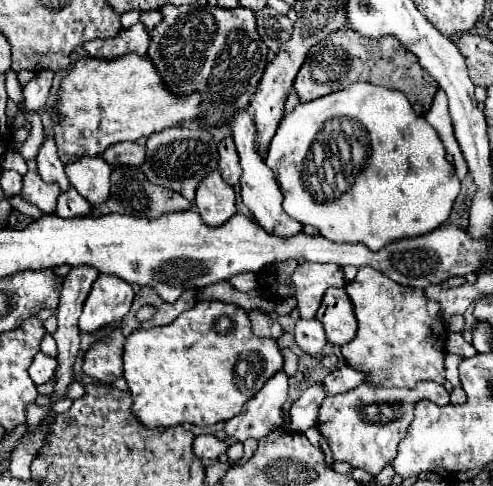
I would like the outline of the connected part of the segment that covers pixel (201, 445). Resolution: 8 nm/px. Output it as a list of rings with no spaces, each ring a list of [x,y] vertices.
[[[202,434],[194,440],[194,454],[202,460],[218,460],[218,456],[228,452],[228,448],[228,442],[222,442],[212,434]]]

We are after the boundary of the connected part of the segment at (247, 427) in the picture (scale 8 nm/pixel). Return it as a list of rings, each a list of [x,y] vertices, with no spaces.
[[[280,370],[264,388],[242,408],[242,412],[226,422],[224,432],[234,440],[264,438],[270,430],[282,426],[282,404],[288,398],[288,374]]]

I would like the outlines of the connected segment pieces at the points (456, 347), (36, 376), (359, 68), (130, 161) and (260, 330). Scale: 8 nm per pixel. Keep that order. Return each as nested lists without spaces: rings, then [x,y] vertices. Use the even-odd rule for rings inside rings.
[[[450,332],[450,334],[448,334],[446,350],[448,350],[448,352],[454,352],[454,354],[460,354],[462,358],[470,358],[470,356],[476,354],[474,346],[468,344],[468,342],[462,338],[462,334],[458,334],[458,332]]]
[[[38,352],[34,356],[34,362],[28,372],[30,372],[30,378],[34,380],[34,384],[38,386],[38,384],[48,382],[54,376],[54,370],[56,370],[56,358],[50,358],[44,352]]]
[[[354,30],[332,32],[322,42],[312,46],[294,80],[294,90],[302,102],[308,102],[308,100],[326,96],[330,92],[342,90],[348,84],[358,82],[358,80],[370,82],[376,86],[402,90],[408,96],[418,116],[424,116],[430,110],[432,98],[438,90],[438,84],[434,82],[434,78],[430,78],[430,74],[426,74],[426,70],[418,66],[418,58],[414,58],[414,54],[410,54],[398,42],[398,38],[386,36],[386,38],[376,40],[376,38],[366,38]]]
[[[114,144],[102,154],[102,158],[110,166],[120,166],[120,164],[142,166],[146,152],[144,152],[144,146],[140,146],[140,144]]]
[[[250,312],[248,314],[250,322],[252,322],[252,332],[254,336],[258,338],[274,338],[274,340],[280,340],[284,330],[280,326],[278,320],[270,318],[268,314],[262,314],[262,312]]]

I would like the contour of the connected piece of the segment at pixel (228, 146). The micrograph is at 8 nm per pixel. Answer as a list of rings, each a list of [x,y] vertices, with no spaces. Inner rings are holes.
[[[230,136],[218,142],[218,154],[220,154],[218,170],[220,170],[222,178],[230,186],[236,186],[240,180],[240,164],[238,164],[238,152],[236,152],[234,140]]]

